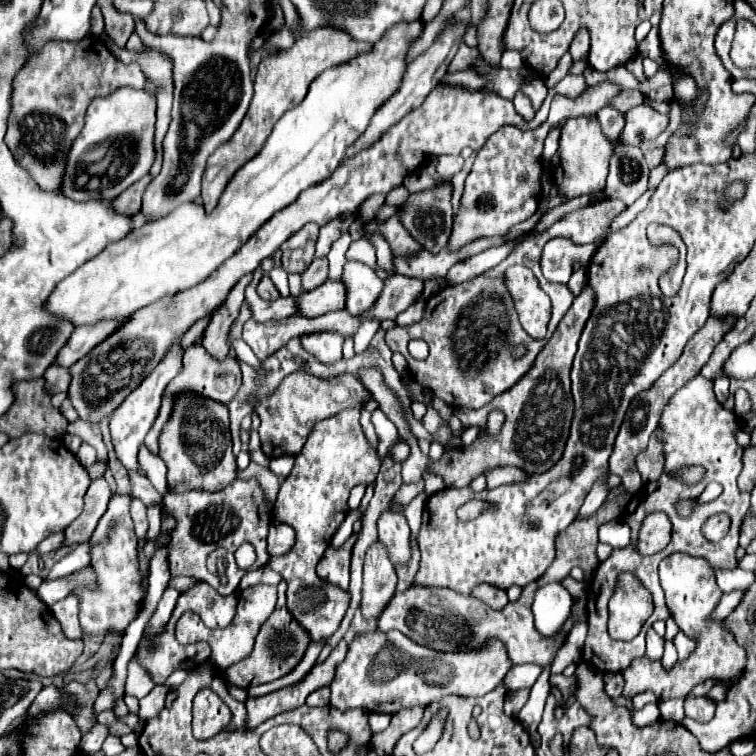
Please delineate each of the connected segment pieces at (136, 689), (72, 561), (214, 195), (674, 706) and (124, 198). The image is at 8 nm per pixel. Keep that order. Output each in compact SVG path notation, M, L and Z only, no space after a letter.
M136 658L130 660L128 664L128 678L126 678L125 692L126 695L136 696L138 700L144 698L152 688L154 688L154 682L150 680L150 676L138 666Z
M86 541L79 544L71 553L56 563L50 570L48 580L66 576L90 563L90 544Z
M318 28L310 34L304 34L298 42L294 42L292 48L278 50L260 62L258 74L254 80L254 96L242 124L238 126L234 136L222 146L218 146L216 152L207 160L204 176L202 176L202 200L204 200L206 212L212 212L212 208L218 204L218 198L236 170L262 150L266 138L270 136L274 124L286 112L286 108L294 108L304 100L310 82L324 70L342 66L346 64L346 60L354 60L368 48L370 44L356 42L342 32L332 32L330 28Z
M664 700L660 702L660 712L662 718L674 720L674 722L682 722L684 720L684 708L682 708L682 700Z
M144 176L142 180L138 180L136 184L132 184L126 192L122 192L122 196L118 196L118 200L112 200L112 210L116 214L122 214L122 216L136 214L140 210L142 192L144 192L144 188L146 188L148 182L150 182L150 176Z

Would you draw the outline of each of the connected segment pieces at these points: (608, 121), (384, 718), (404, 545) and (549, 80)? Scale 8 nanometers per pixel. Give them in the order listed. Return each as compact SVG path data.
M610 106L610 110L600 110L598 112L598 122L602 124L602 132L610 140L618 140L622 128L624 128L624 114L616 108Z
M379 713L369 714L368 723L373 733L385 730L389 726L390 721L391 715L389 714L379 714Z
M384 510L378 518L378 538L390 546L392 564L410 560L410 528L402 514Z
M569 52L563 55L557 67L544 79L547 88L554 87L569 73L570 66L572 66L572 64L568 62L568 59L571 59L572 61L572 57Z

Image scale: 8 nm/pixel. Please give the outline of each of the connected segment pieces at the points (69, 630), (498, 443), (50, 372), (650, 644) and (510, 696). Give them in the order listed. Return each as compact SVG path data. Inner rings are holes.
M70 594L50 607L52 615L62 624L62 630L68 638L82 638L82 628L78 622L78 600Z
M584 288L574 298L574 304L560 320L560 324L554 330L548 344L536 356L530 372L526 372L526 376L522 376L522 380L518 380L518 386L508 388L502 396L496 396L490 404L482 406L480 410L470 410L470 408L454 410L454 414L462 420L462 424L476 424L476 426L486 424L486 416L490 410L502 410L506 414L506 424L504 424L502 432L494 438L480 436L480 438L476 438L476 442L472 446L445 450L444 458L439 461L429 460L420 450L408 424L402 420L402 412L398 410L396 396L388 394L388 388L382 384L380 372L374 372L374 370L360 372L360 380L366 386L366 390L380 404L382 412L388 416L388 420L392 420L396 424L398 434L410 446L410 456L402 464L402 480L416 482L416 480L420 480L422 470L426 466L430 466L436 474L440 474L444 478L446 486L462 488L462 486L468 486L476 476L488 472L490 468L496 468L496 466L516 466L524 472L546 472L546 468L554 466L558 462L558 458L562 456L562 448L564 448L566 436L570 432L570 420L572 420L572 412L574 412L574 402L572 402L572 392L570 392L570 368L572 368L572 360L576 356L582 328L586 324L586 316L590 316L592 300L594 300L594 296L590 296L590 288Z
M50 366L50 368L46 370L46 386L44 386L46 394L54 396L54 394L58 394L58 392L66 392L68 384L70 384L70 372L68 372L68 368Z
M648 628L646 632L646 656L648 658L660 658L664 652L664 638L658 636L652 628Z
M516 690L516 692L508 692L506 694L506 700L504 700L504 712L508 714L508 716L518 716L518 712L520 712L520 708L526 704L526 700L528 700L528 694L530 694L530 690Z

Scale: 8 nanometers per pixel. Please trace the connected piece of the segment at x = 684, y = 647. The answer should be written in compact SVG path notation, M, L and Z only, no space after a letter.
M678 632L678 634L674 636L674 644L676 644L676 650L678 650L678 658L680 658L680 660L684 660L684 658L694 650L694 640L688 640L688 638L684 636L684 632Z

